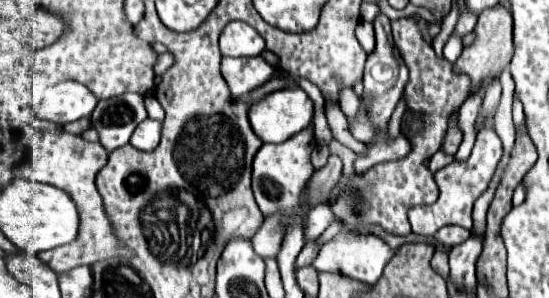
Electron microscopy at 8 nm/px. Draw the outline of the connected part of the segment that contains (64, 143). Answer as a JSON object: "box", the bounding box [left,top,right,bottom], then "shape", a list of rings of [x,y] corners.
{"box":[37,129,133,273],"shape":[[[63,129],[57,131],[57,189],[63,189],[77,205],[79,233],[77,233],[77,241],[71,241],[67,245],[51,249],[51,251],[41,251],[37,255],[55,273],[65,273],[65,271],[71,271],[81,265],[93,265],[101,259],[115,257],[115,255],[123,255],[123,257],[133,255],[129,249],[121,247],[121,243],[115,239],[109,219],[105,217],[101,195],[97,193],[97,187],[95,187],[95,175],[105,165],[107,155],[109,153],[105,149],[101,149],[99,143],[87,143],[79,135],[71,135]]]}

